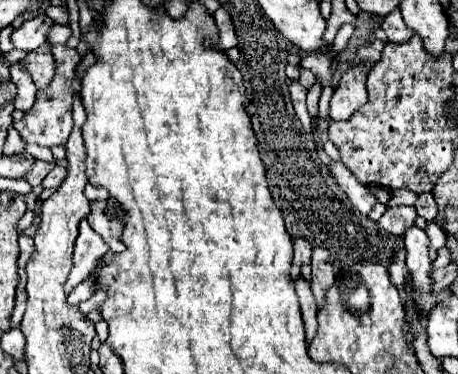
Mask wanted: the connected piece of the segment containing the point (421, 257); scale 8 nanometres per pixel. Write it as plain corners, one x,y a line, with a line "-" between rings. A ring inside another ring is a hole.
411,225
403,233
403,243
407,249
407,267
411,271
411,279
417,291
417,303
427,315
435,305
437,297
431,293
431,261
429,261
429,239
423,229

